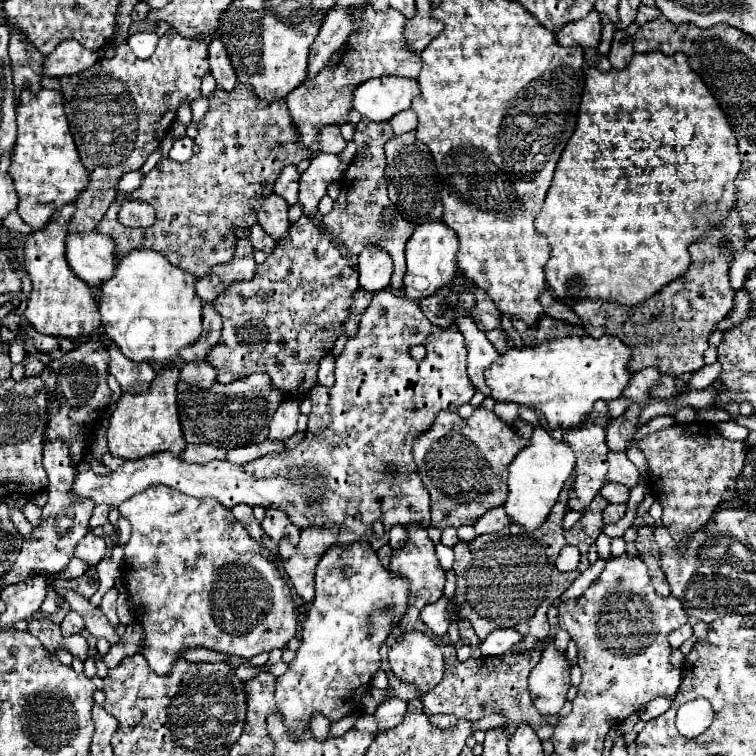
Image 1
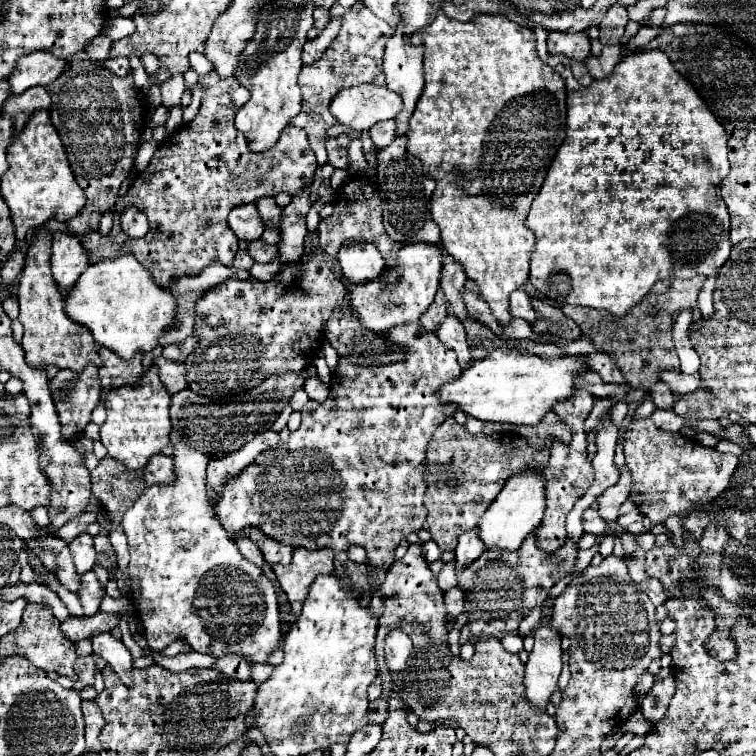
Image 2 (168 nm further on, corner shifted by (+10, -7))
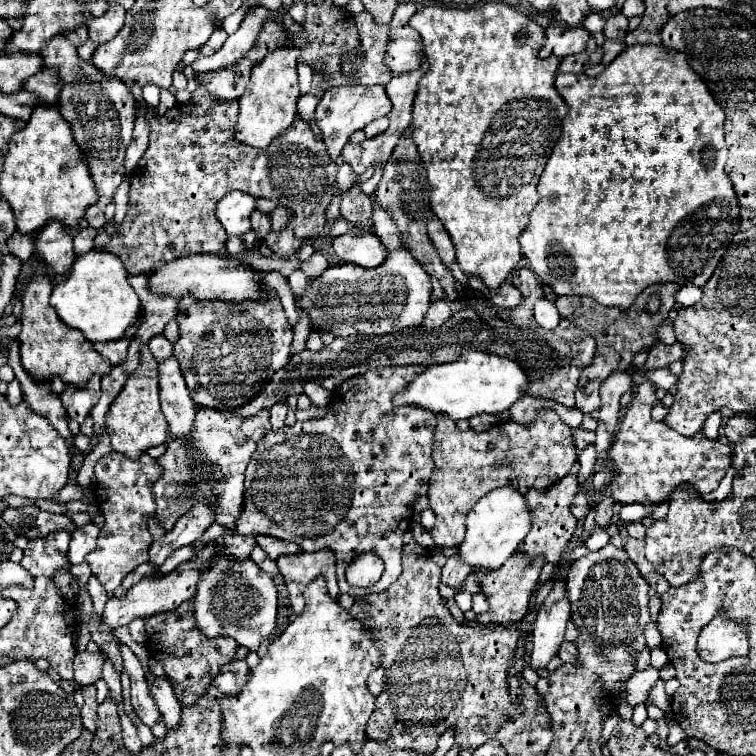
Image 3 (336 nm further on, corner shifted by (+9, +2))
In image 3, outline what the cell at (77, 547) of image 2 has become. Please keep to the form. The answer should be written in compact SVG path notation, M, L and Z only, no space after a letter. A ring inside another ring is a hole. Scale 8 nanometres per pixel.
M85 524L81 528L75 528L69 542L69 560L71 564L81 564L89 552L95 550L99 536L99 528L95 524Z

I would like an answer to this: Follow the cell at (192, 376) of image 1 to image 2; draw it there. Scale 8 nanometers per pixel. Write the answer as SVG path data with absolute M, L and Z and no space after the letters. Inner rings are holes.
M162 355L154 357L154 365L158 367L160 379L164 383L164 387L168 389L168 393L178 393L182 389L186 389L186 373L184 373L184 365L178 361L170 361Z

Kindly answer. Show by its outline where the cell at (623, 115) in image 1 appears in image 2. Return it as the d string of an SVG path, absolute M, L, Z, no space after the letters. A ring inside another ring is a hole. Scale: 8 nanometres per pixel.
M660 50L636 51L634 55L626 55L620 59L620 63L614 67L614 71L606 79L592 81L590 87L582 87L572 71L570 61L564 63L562 79L566 83L566 105L568 105L568 121L566 121L566 139L560 145L546 181L536 195L532 209L526 217L526 227L534 231L536 245L530 253L530 283L542 293L544 299L552 301L556 307L568 305L582 305L592 309L604 309L610 311L616 317L622 317L628 311L646 297L646 293L652 289L652 285L658 279L678 277L678 279L690 279L694 275L716 275L722 263L730 255L730 215L728 209L720 197L720 183L728 175L728 145L726 145L726 131L710 113L708 105L702 101L702 97L696 93L696 89L672 67L668 55Z

